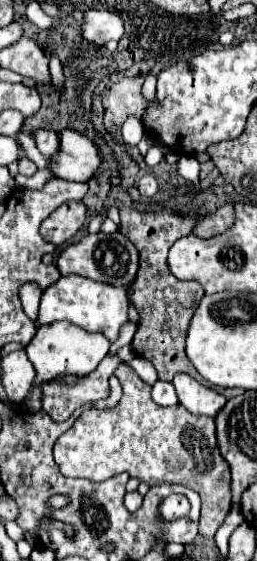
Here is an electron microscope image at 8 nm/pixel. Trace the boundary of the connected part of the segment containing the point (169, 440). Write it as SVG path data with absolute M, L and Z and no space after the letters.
M125 362L117 366L115 376L123 388L119 404L107 410L83 410L75 424L55 442L53 456L61 474L67 478L103 482L115 474L127 472L131 478L139 478L149 486L189 486L203 500L199 534L213 538L231 508L231 472L217 446L215 420L191 414L181 404L169 408L157 406L151 400L151 386Z

